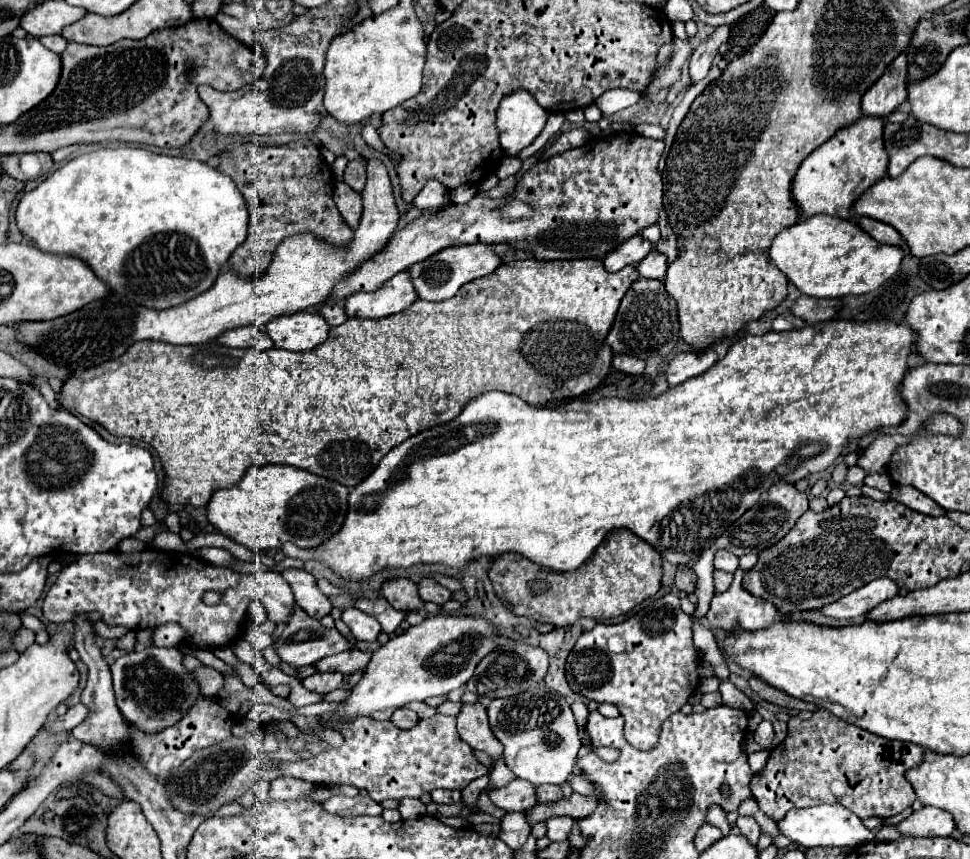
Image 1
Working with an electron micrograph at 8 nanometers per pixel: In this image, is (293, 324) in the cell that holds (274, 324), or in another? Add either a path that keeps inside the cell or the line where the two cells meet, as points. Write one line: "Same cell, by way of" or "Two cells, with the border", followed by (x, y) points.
Same cell, by way of (281, 328)

